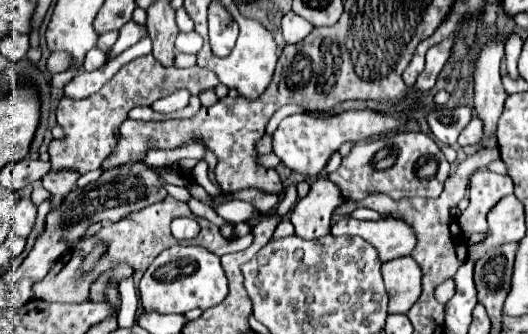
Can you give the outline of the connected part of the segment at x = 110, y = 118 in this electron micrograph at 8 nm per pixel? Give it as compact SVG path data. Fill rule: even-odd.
M151 54L141 56L125 64L99 92L85 100L71 100L61 98L59 106L55 110L57 122L65 130L65 138L51 140L49 154L51 154L51 166L55 170L61 168L75 168L81 174L89 170L101 168L101 162L111 154L111 150L117 146L117 134L127 120L129 110L135 106L151 106L155 100L169 96L175 90L187 88L193 96L199 96L205 90L215 90L219 84L217 76L205 68L193 66L193 68L165 68L161 66Z

